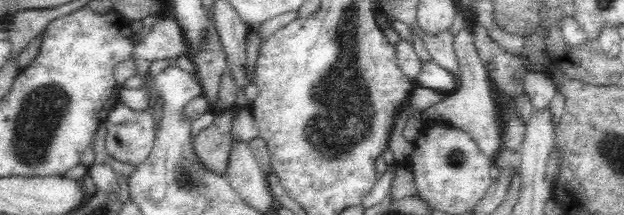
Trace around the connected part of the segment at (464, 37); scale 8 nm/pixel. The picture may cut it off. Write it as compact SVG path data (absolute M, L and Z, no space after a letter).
M464 23L464 28L454 37L453 47L462 74L460 86L445 96L434 105L427 107L421 113L424 125L444 123L447 126L461 129L470 135L470 138L479 146L479 149L490 158L494 164L495 157L503 150L501 121L497 115L497 105L490 96L490 76L480 60L480 55L475 47L474 37L471 33L471 25Z

